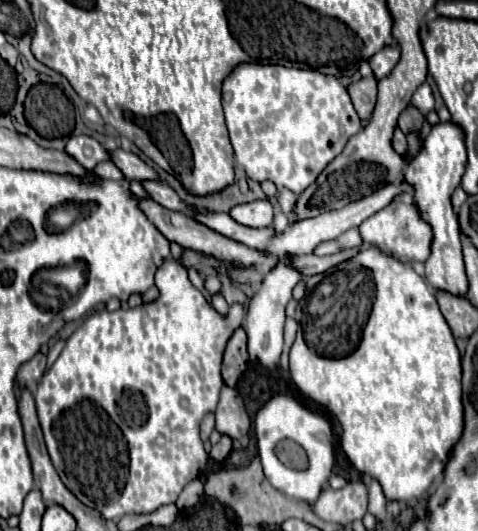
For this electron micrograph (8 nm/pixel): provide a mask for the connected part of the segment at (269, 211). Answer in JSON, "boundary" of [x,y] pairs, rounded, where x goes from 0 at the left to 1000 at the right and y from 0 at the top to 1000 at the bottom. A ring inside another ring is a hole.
{"boundary":[[[559,375],[508,382],[483,394],[483,409],[517,427],[563,427],[571,420],[571,390]]]}

